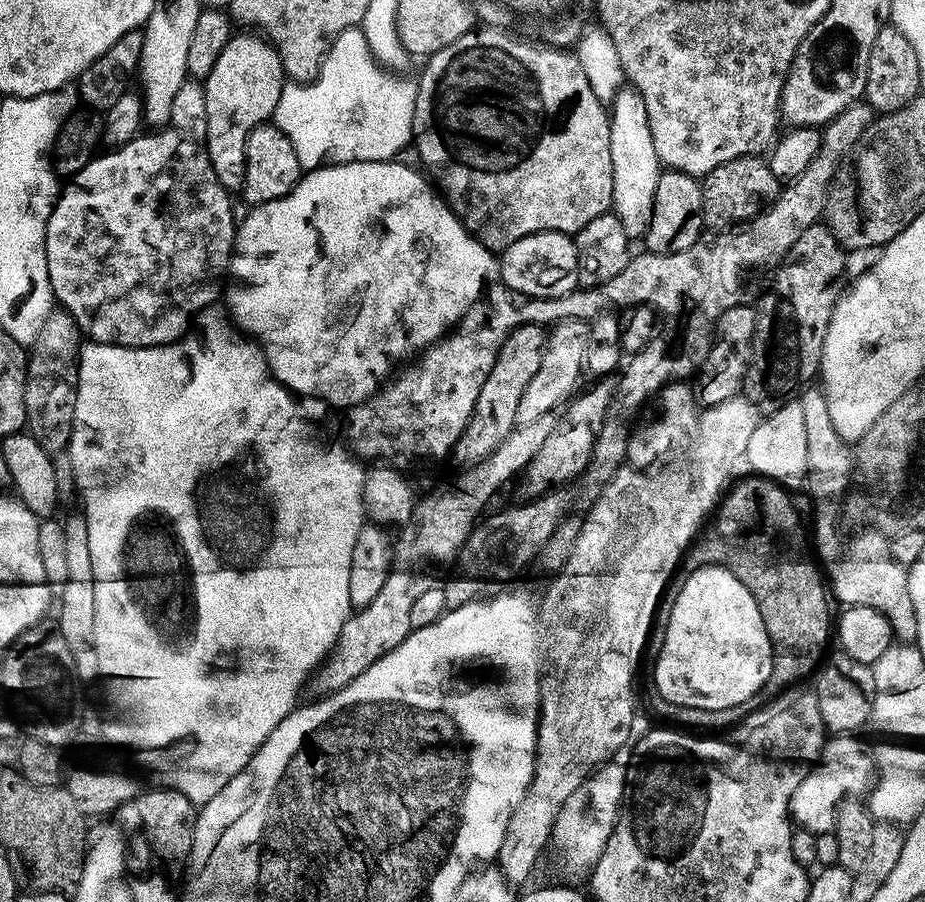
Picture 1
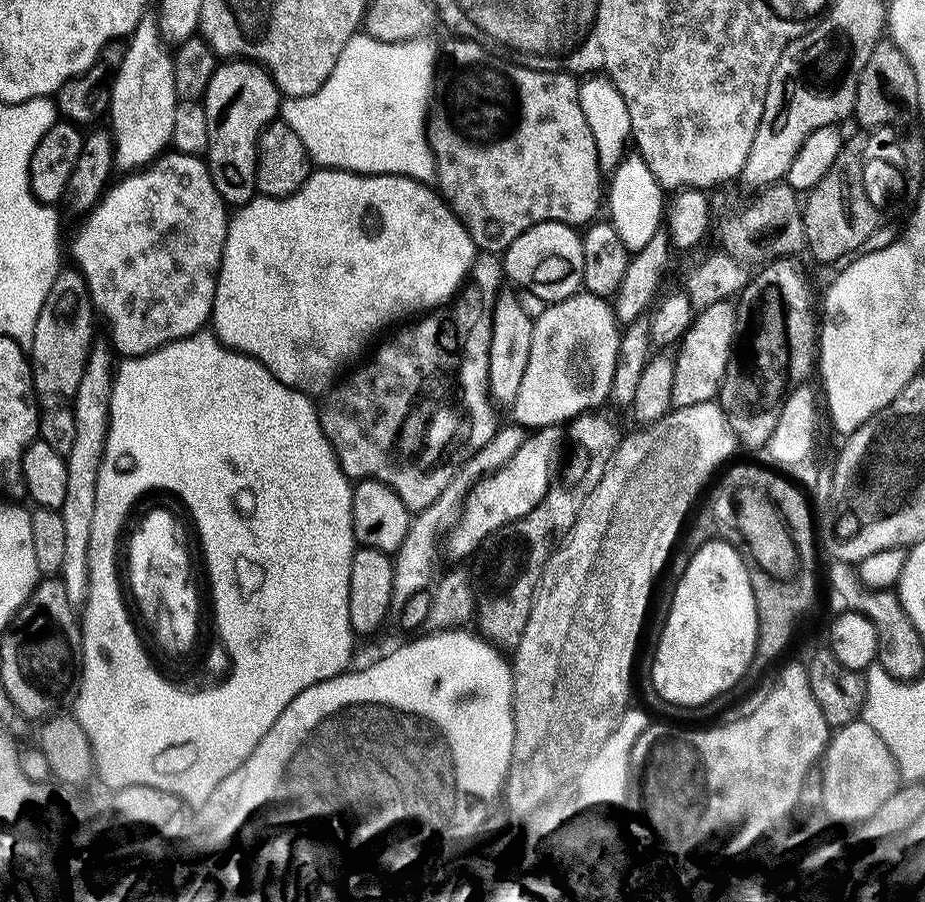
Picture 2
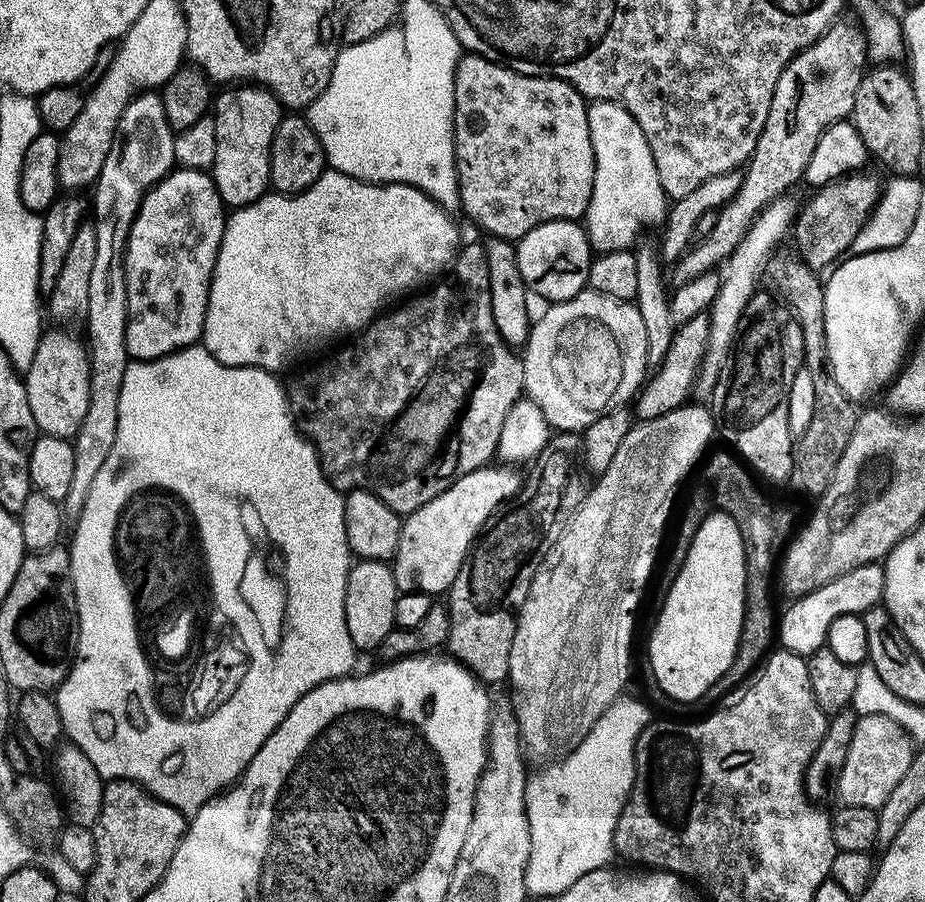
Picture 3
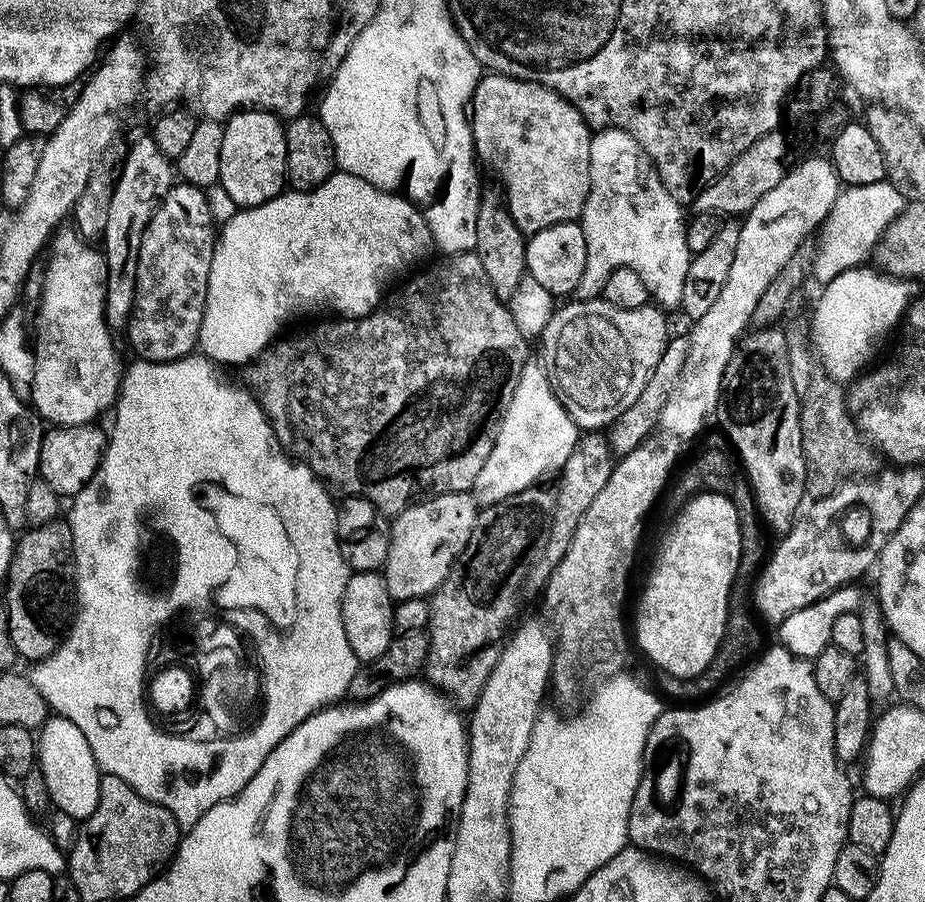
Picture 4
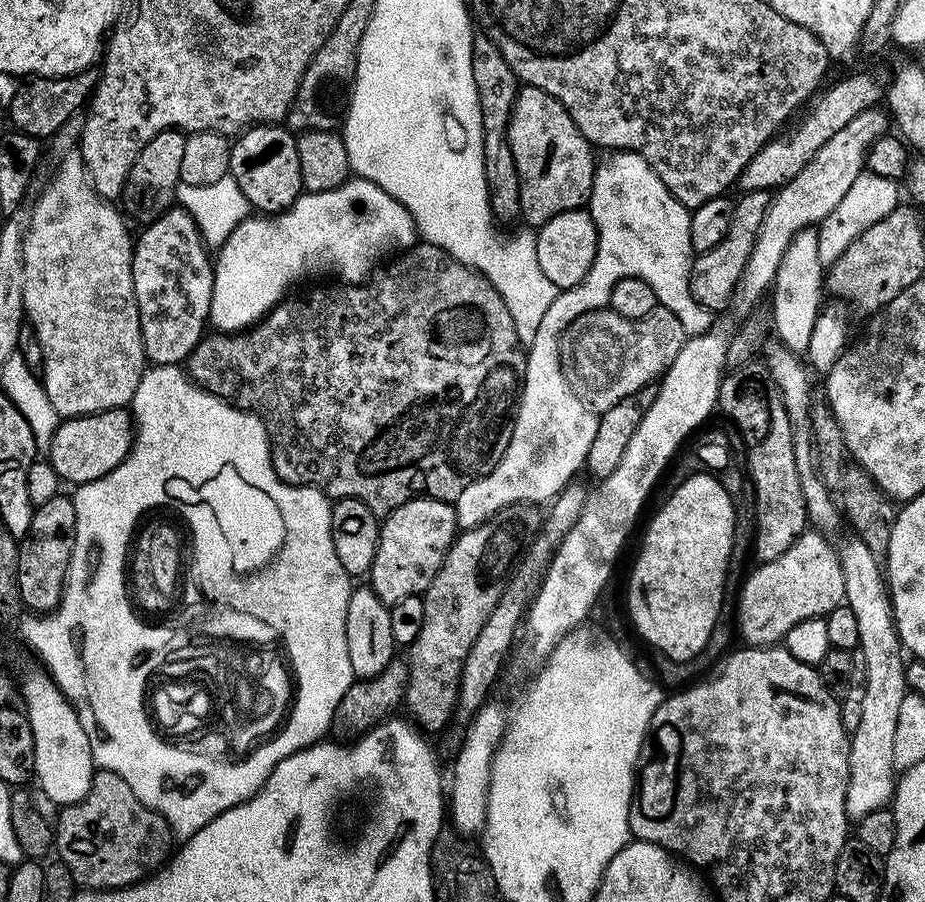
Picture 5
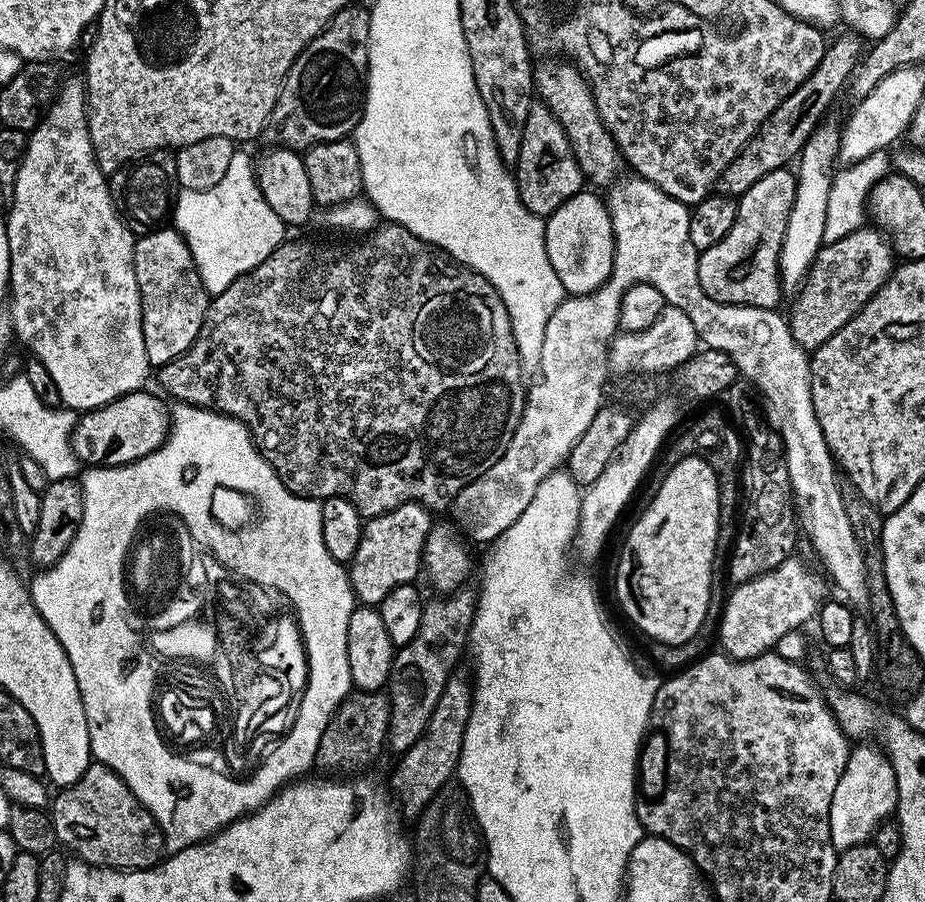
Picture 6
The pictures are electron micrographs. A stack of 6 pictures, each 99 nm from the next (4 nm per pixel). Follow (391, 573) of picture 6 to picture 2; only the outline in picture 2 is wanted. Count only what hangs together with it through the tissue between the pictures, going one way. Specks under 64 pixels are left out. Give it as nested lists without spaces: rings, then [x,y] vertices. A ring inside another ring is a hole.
[[[563,427],[535,429],[524,439],[522,446],[518,446],[518,454],[514,454],[510,462],[479,480],[464,499],[460,519],[446,536],[447,555],[449,552],[452,556],[468,556],[491,532],[499,533],[505,524],[513,524],[526,514],[535,513],[553,483],[552,463],[563,444],[566,444]]]

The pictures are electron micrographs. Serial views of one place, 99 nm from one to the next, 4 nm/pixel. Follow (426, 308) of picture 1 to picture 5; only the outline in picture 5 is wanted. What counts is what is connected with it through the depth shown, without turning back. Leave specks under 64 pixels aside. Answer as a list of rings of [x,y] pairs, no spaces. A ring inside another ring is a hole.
[[[349,178],[345,184],[338,186],[334,190],[322,190],[321,192],[304,192],[297,200],[294,201],[287,212],[277,212],[275,214],[256,214],[251,218],[244,220],[230,234],[230,238],[220,246],[218,255],[214,260],[214,275],[212,278],[212,301],[210,302],[210,310],[208,311],[208,319],[211,327],[217,333],[231,334],[233,332],[242,332],[251,329],[260,323],[281,300],[289,295],[288,287],[295,280],[300,280],[303,276],[308,276],[311,272],[325,272],[326,275],[332,276],[337,281],[345,284],[359,284],[368,279],[377,267],[376,260],[383,261],[389,254],[395,253],[397,250],[412,247],[417,243],[418,233],[416,224],[412,221],[412,215],[406,210],[406,206],[402,206],[402,202],[398,202],[390,194],[386,194],[386,190],[382,190],[382,186],[378,186],[369,180],[359,178]]]

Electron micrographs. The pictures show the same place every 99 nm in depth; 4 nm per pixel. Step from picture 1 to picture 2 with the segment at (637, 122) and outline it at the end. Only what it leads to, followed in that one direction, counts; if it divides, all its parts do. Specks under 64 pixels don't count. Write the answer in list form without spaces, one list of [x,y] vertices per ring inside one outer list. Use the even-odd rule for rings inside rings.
[[[637,153],[625,155],[611,171],[606,188],[606,208],[610,210],[609,221],[618,230],[618,236],[630,254],[642,250],[656,232],[661,231],[666,214],[665,189],[654,178],[645,160]]]

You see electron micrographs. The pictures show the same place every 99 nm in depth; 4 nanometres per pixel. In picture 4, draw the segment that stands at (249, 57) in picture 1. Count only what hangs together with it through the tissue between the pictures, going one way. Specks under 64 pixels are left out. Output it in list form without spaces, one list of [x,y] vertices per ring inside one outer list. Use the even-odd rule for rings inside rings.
[[[249,108],[235,112],[224,124],[222,170],[219,187],[230,194],[237,209],[257,208],[285,191],[288,179],[288,150],[285,121],[274,112]]]

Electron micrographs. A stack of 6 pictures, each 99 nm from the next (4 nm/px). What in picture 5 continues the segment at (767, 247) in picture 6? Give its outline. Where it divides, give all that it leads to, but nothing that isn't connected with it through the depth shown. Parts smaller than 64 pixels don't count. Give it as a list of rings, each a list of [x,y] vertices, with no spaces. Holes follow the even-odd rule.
[[[745,192],[736,200],[734,218],[730,222],[730,230],[726,230],[726,238],[714,246],[714,250],[699,253],[692,261],[690,274],[690,290],[694,298],[706,309],[717,310],[724,303],[733,299],[738,282],[744,273],[746,262],[752,253],[758,230],[762,226],[762,218],[768,209],[769,193]]]

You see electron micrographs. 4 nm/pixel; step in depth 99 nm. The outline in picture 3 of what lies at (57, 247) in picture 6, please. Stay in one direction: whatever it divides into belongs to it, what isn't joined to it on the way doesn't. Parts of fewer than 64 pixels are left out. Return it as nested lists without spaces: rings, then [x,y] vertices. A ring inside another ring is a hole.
[[[45,331],[34,362],[23,373],[30,414],[34,414],[36,427],[45,436],[75,437],[82,426],[82,418],[86,418],[86,410],[90,410],[92,362],[85,341],[81,340],[75,340],[68,332]]]

